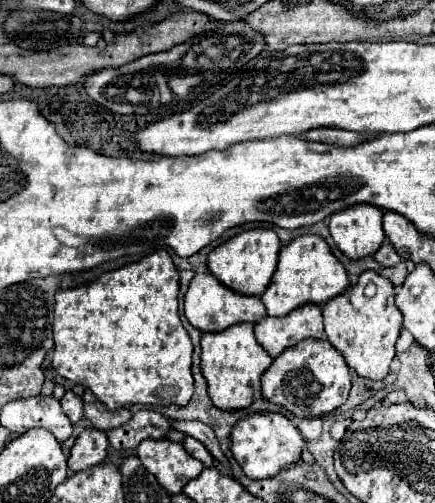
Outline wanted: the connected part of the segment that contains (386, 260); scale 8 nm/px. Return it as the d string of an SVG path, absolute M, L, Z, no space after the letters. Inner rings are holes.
M384 244L384 246L374 254L374 260L376 260L376 262L380 262L382 266L392 268L392 266L396 266L402 258L400 258L400 256L396 256L396 250L394 250L390 244Z

